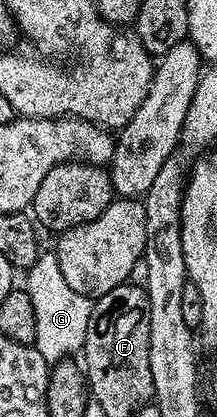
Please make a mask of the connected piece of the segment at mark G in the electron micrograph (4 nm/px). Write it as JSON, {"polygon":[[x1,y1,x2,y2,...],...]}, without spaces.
{"polygon":[[42,251,35,263,26,269,23,290,31,298,35,309,36,338,34,347,43,355,45,361,54,366,84,349,87,325,90,322,93,300,90,296,79,294,68,286,54,251]]}

